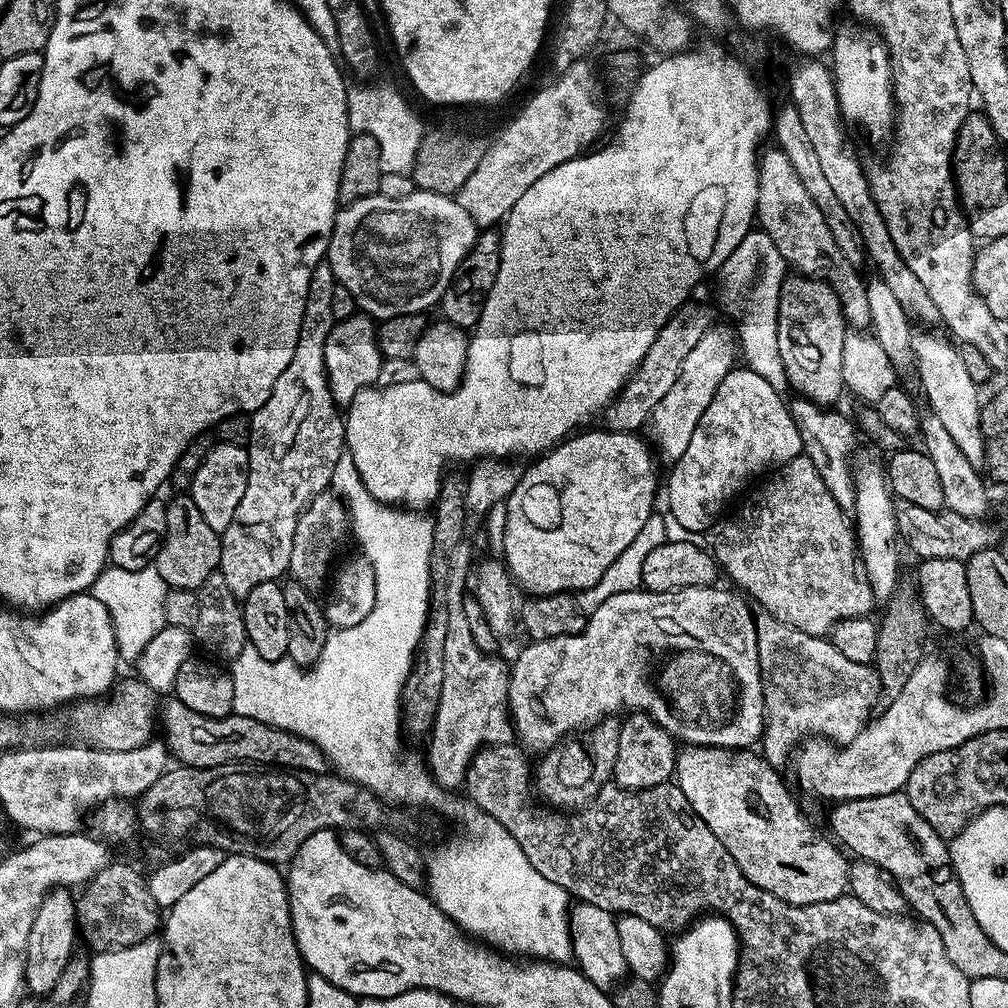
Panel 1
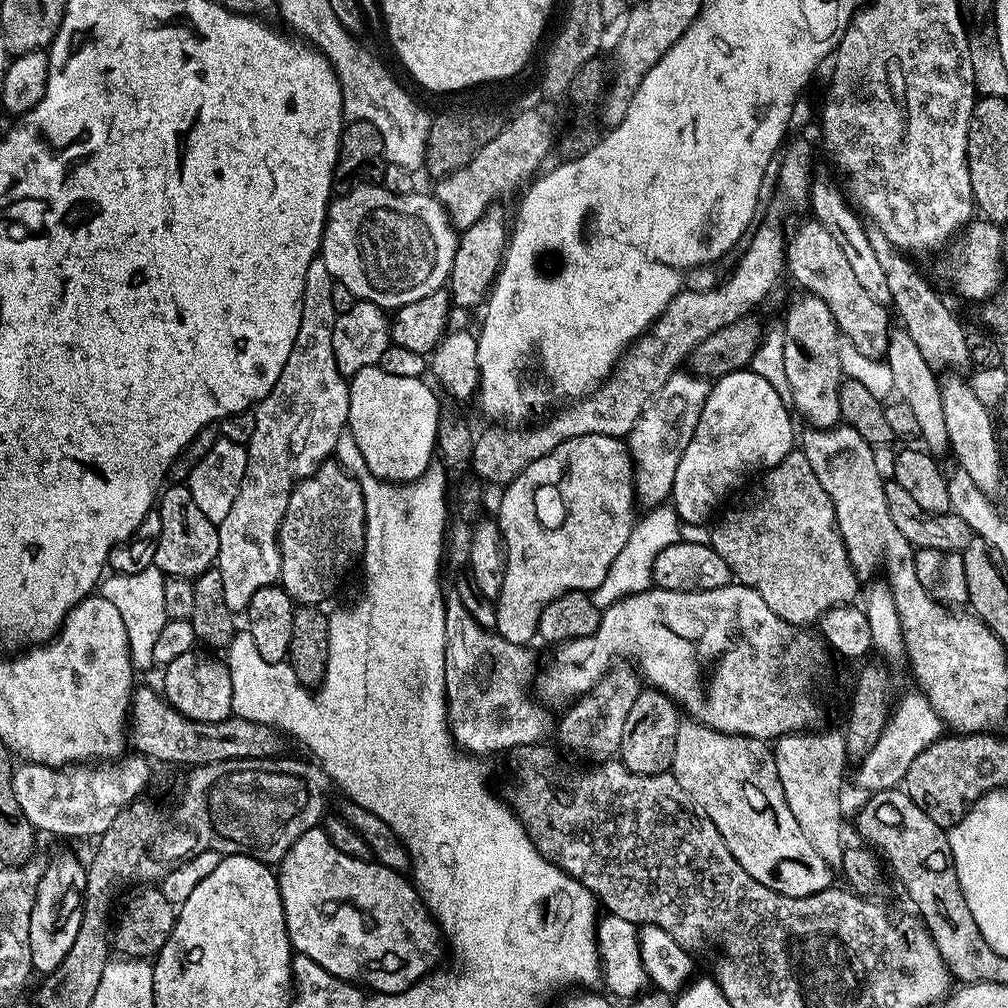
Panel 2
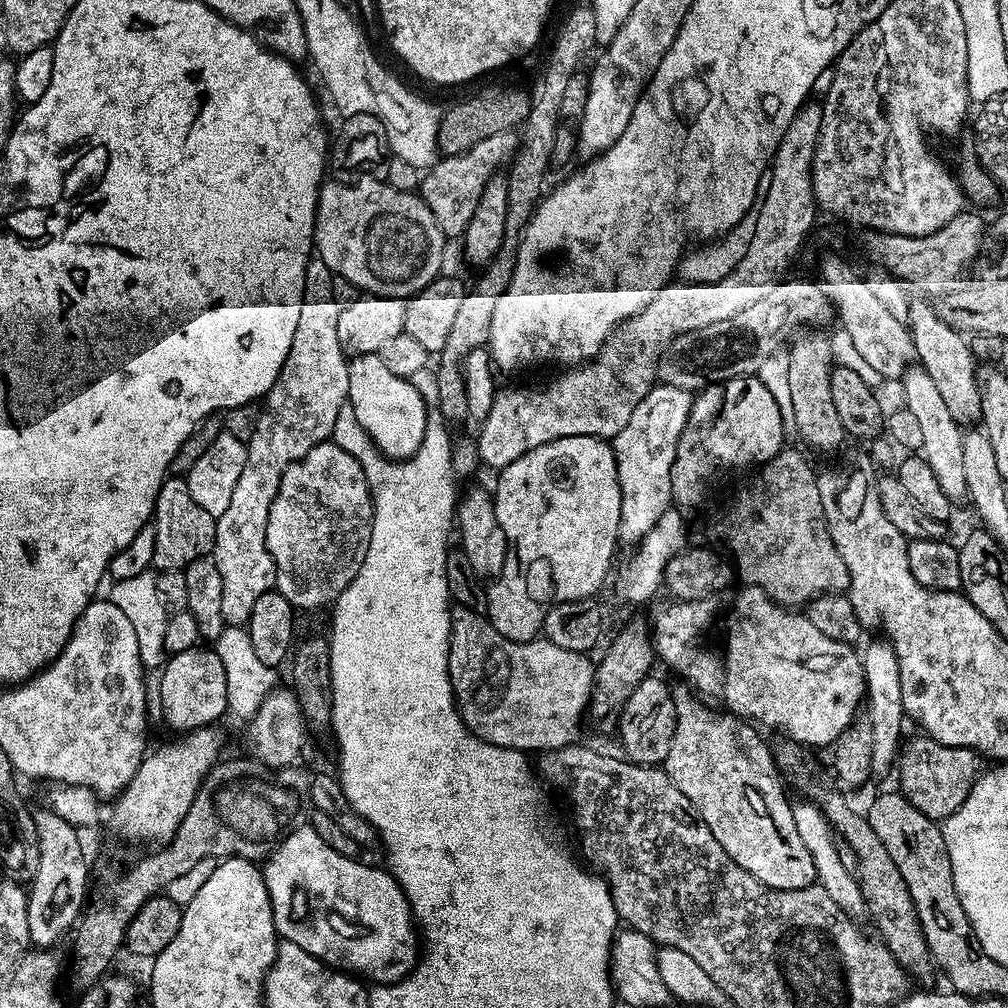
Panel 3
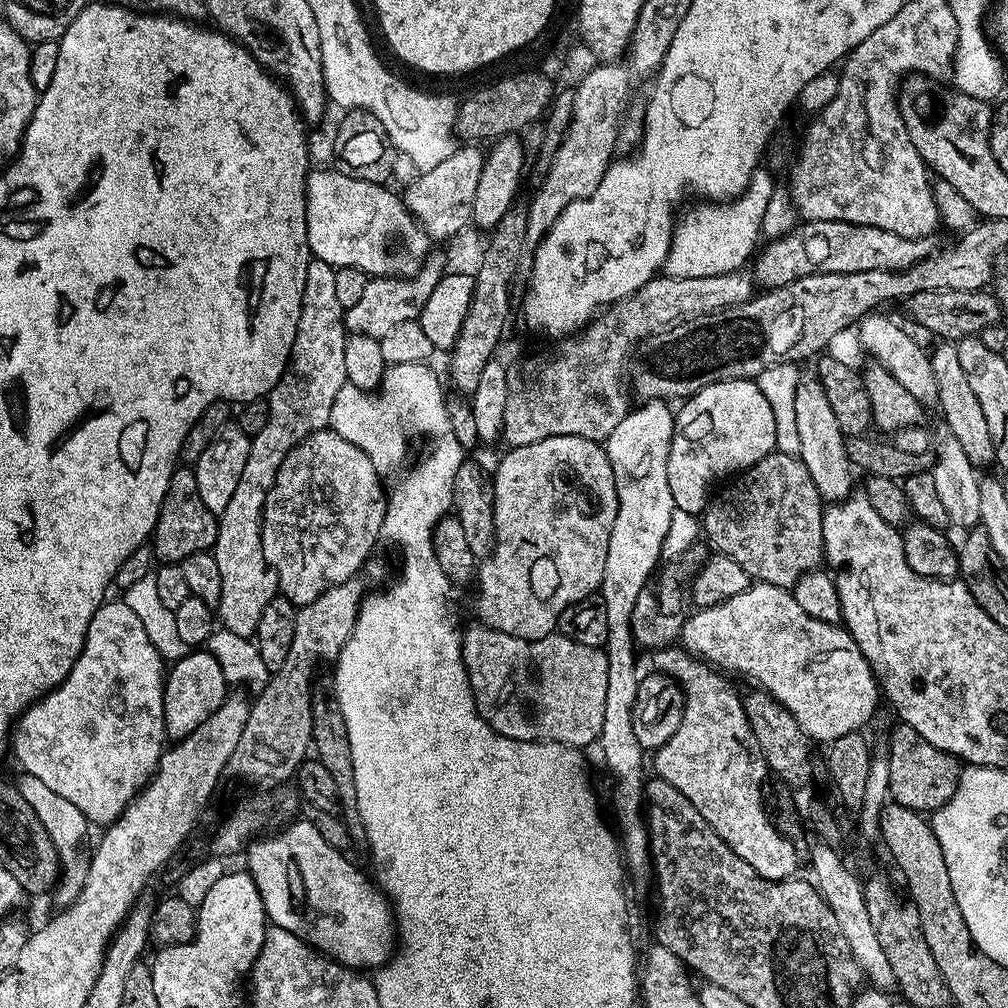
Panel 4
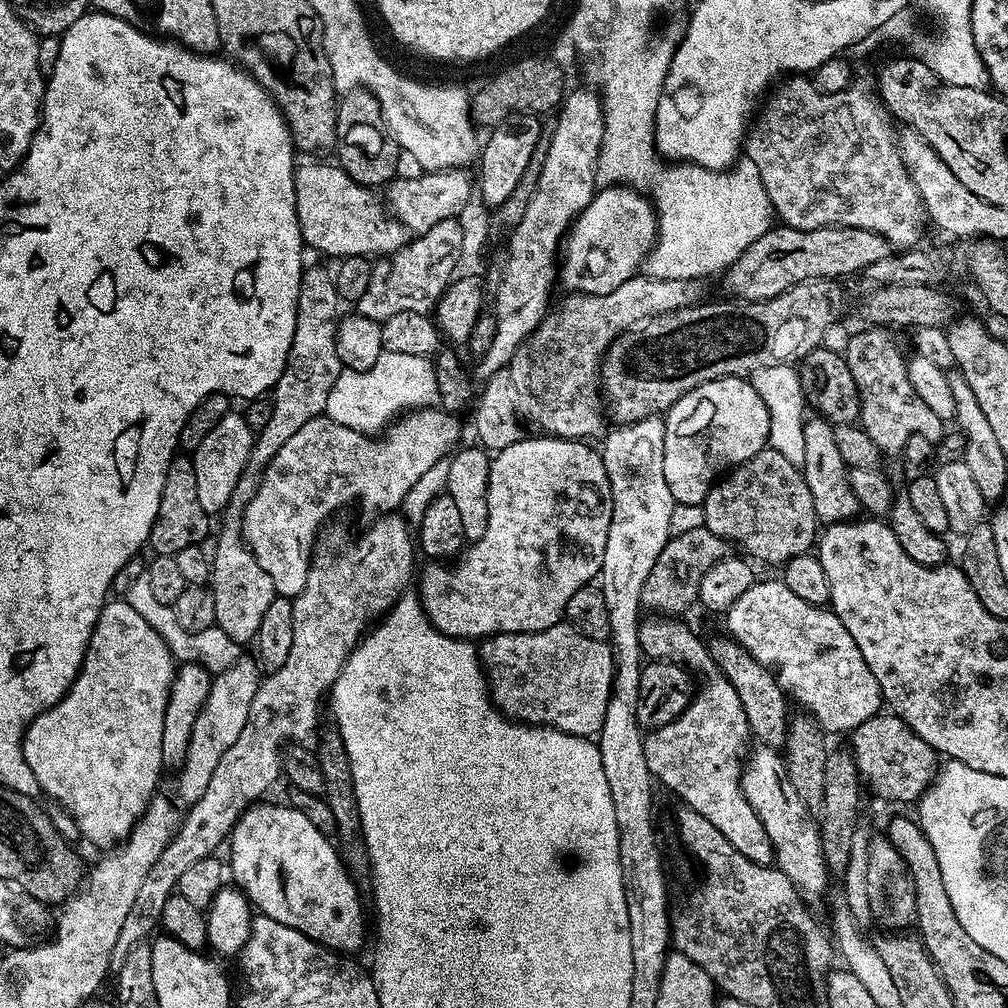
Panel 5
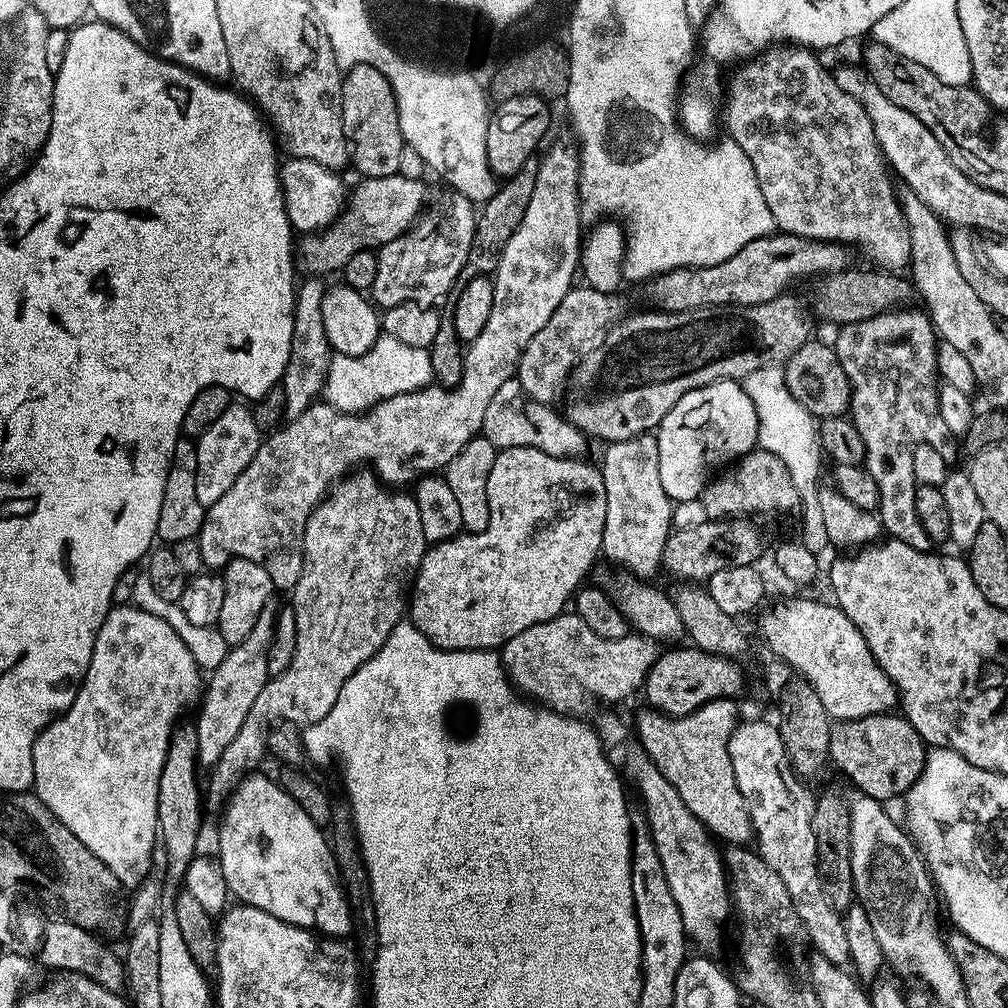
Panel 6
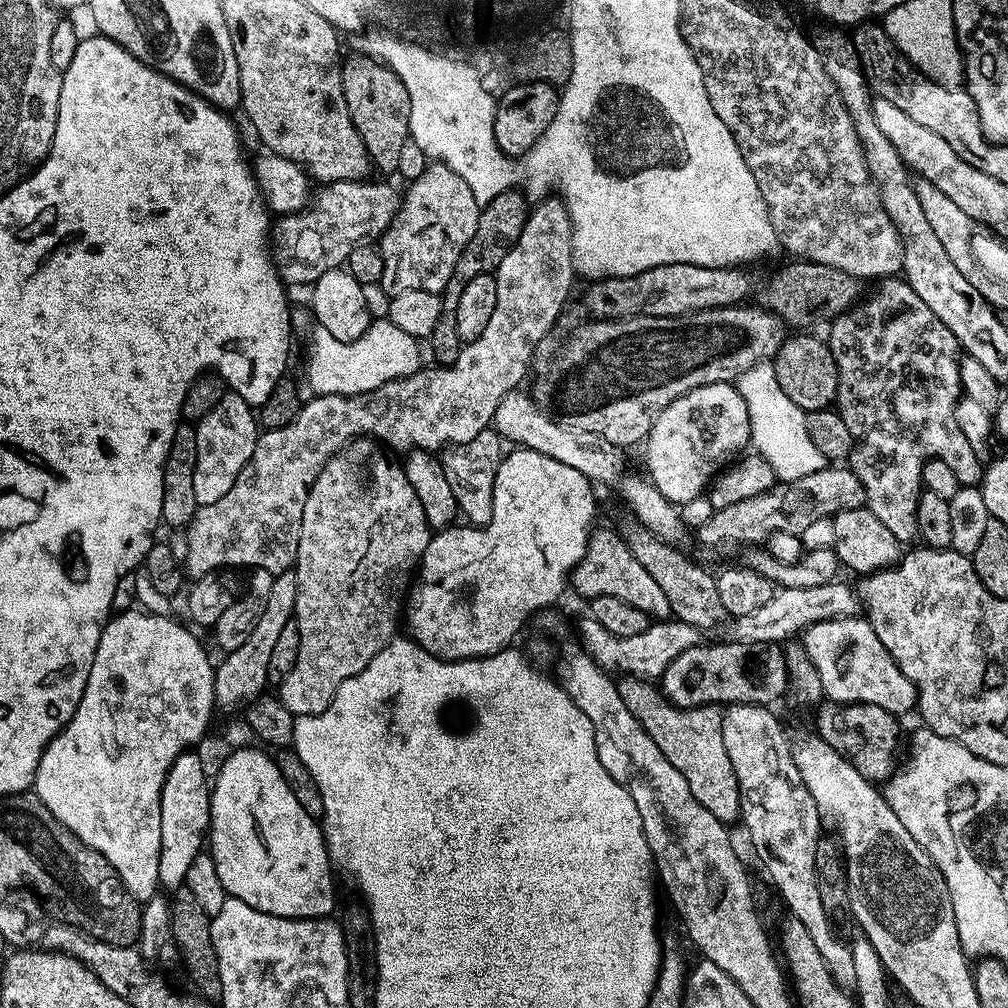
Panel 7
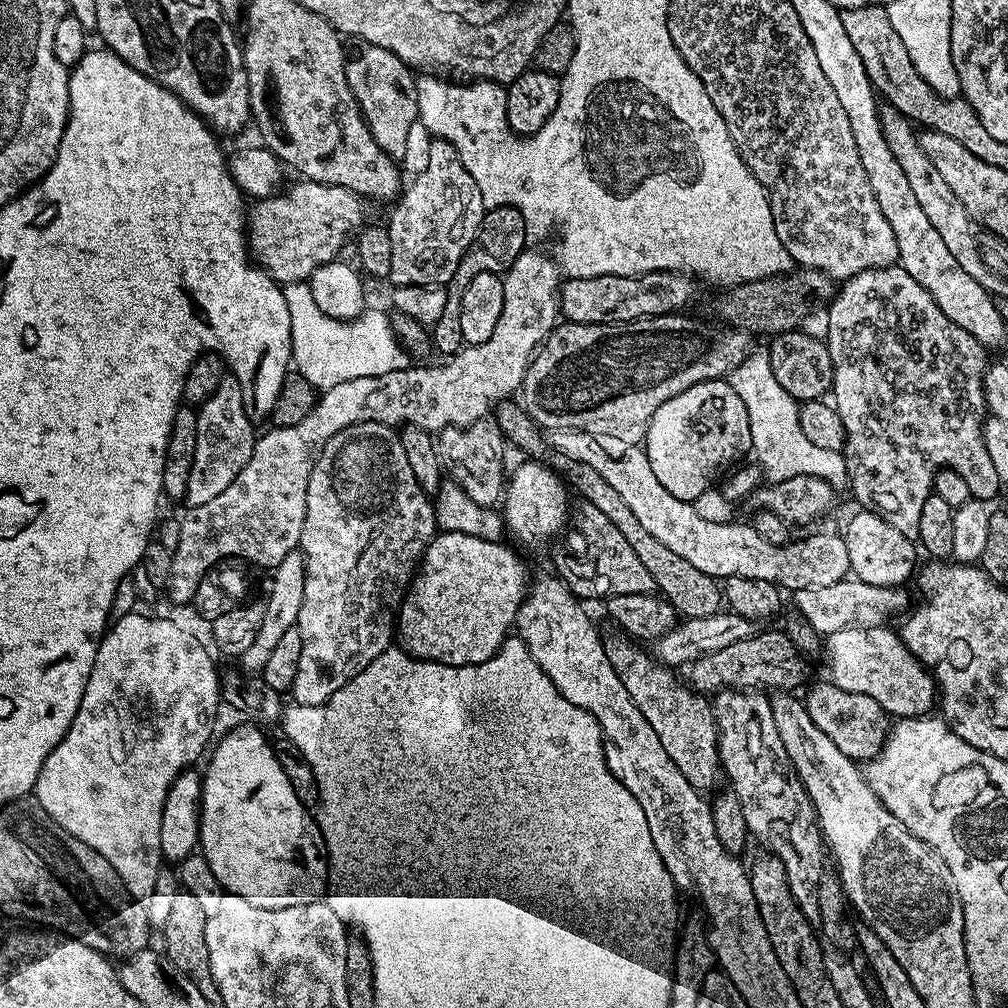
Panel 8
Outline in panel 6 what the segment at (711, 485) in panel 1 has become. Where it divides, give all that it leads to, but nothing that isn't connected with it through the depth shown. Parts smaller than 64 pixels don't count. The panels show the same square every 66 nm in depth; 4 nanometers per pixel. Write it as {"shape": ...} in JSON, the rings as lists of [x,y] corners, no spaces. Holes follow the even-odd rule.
{"shape":[[[716,380],[683,396],[680,403],[672,407],[672,412],[662,418],[654,435],[658,442],[658,476],[662,478],[662,490],[666,490],[674,502],[699,500],[713,473],[757,447],[760,418],[743,383]]]}

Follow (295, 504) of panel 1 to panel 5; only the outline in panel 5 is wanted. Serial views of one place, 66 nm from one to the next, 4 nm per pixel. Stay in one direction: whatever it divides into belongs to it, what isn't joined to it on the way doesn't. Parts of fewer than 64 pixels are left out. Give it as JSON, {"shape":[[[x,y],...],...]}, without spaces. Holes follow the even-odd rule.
{"shape":[[[305,267],[298,294],[298,314],[294,326],[294,342],[290,346],[290,354],[275,388],[270,393],[272,414],[270,422],[262,431],[255,433],[252,441],[252,453],[248,465],[238,478],[238,486],[234,486],[231,507],[223,517],[224,525],[220,528],[220,537],[216,540],[216,553],[211,553],[212,574],[210,589],[214,596],[215,627],[231,638],[233,645],[239,646],[255,641],[258,626],[262,626],[262,618],[277,596],[274,582],[270,582],[270,574],[258,566],[256,556],[249,550],[242,535],[242,512],[256,493],[260,485],[260,475],[264,472],[274,454],[282,450],[282,442],[287,442],[295,432],[302,430],[306,422],[315,416],[325,415],[326,398],[330,398],[330,390],[339,378],[342,365],[336,349],[336,325],[341,319],[342,301],[336,292],[336,277],[324,268]]]}

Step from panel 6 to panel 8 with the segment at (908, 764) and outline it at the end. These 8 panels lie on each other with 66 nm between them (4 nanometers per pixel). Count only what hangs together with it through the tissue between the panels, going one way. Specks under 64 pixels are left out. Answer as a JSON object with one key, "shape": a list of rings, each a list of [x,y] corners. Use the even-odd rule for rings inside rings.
{"shape":[[[825,682],[816,684],[803,697],[804,709],[814,718],[814,726],[842,750],[850,759],[857,762],[873,760],[882,750],[884,739],[888,737],[890,717],[874,698],[866,698],[866,694],[854,694],[850,690],[842,690],[837,684]]]}

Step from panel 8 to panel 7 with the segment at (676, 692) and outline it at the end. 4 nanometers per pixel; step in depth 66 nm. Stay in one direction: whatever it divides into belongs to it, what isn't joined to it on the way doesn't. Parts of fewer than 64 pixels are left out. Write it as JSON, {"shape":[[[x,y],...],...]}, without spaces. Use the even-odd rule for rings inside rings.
{"shape":[[[628,678],[619,685],[622,698],[638,718],[638,722],[658,742],[658,750],[670,758],[670,766],[686,778],[690,794],[725,822],[734,821],[740,815],[740,791],[736,785],[734,766],[730,766],[730,754],[726,754],[726,742],[722,742],[723,711],[717,705],[707,704],[701,708],[679,708],[665,698],[655,683],[647,679]]]}

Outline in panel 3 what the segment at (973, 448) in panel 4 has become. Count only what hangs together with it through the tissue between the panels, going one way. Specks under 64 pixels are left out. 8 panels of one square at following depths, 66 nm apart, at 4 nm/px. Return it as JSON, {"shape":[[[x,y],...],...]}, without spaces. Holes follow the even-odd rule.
{"shape":[[[913,299],[909,306],[907,324],[916,347],[916,360],[919,367],[924,368],[926,374],[930,374],[930,378],[934,378],[938,395],[946,402],[946,406],[950,406],[950,414],[954,414],[957,424],[975,425],[972,423],[980,420],[978,363],[976,364],[971,350],[968,349],[969,341],[961,333],[946,326],[946,322],[942,322],[942,318],[936,313],[935,303],[924,300]]]}

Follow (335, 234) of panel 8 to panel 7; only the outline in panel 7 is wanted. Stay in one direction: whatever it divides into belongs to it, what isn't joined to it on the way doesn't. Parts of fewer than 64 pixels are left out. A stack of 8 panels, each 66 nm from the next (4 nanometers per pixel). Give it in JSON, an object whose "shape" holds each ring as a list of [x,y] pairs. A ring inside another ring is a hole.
{"shape":[[[372,178],[362,180],[334,180],[319,189],[318,199],[303,212],[290,212],[275,221],[270,232],[270,247],[285,285],[305,284],[311,286],[322,274],[335,268],[344,268],[350,258],[350,250],[359,244],[367,244],[384,235],[394,222],[402,203],[401,193],[392,184],[375,184]]]}

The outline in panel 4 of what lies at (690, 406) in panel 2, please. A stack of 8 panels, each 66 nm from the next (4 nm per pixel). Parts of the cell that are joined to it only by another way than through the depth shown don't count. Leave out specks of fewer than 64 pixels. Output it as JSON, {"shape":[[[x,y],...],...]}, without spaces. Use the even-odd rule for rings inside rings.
{"shape":[[[650,400],[641,403],[638,406],[633,407],[631,411],[628,411],[626,416],[622,419],[622,422],[615,427],[614,432],[610,434],[608,440],[605,440],[602,444],[605,454],[610,458],[610,470],[614,470],[614,486],[618,490],[618,514],[614,518],[614,530],[610,530],[610,542],[608,543],[608,549],[606,550],[606,570],[602,574],[602,582],[598,589],[599,596],[604,599],[604,605],[606,606],[606,622],[608,623],[608,643],[606,645],[606,653],[608,656],[609,664],[609,677],[607,679],[606,687],[606,706],[605,706],[605,721],[602,722],[602,730],[598,739],[598,747],[600,746],[600,752],[604,755],[604,760],[608,763],[608,768],[612,771],[612,776],[616,779],[616,785],[612,788],[612,804],[616,807],[616,816],[620,819],[620,832],[618,828],[618,847],[622,853],[622,864],[628,872],[636,880],[648,880],[653,879],[652,874],[652,851],[650,851],[650,842],[648,841],[648,821],[646,819],[646,775],[644,776],[644,756],[646,756],[646,749],[638,742],[638,738],[634,738],[634,722],[632,721],[632,715],[634,714],[634,702],[636,701],[636,695],[638,694],[638,686],[640,685],[642,676],[641,673],[636,673],[636,652],[638,653],[638,645],[632,638],[632,631],[630,630],[630,614],[634,610],[634,602],[638,602],[638,594],[642,594],[644,588],[649,587],[650,581],[653,579],[654,573],[657,571],[658,565],[661,563],[662,557],[660,551],[664,545],[664,539],[666,538],[666,530],[670,530],[670,518],[674,514],[676,509],[676,503],[674,502],[674,494],[670,494],[670,478],[666,478],[666,462],[670,458],[670,446],[672,445],[672,435],[674,434],[674,426],[676,425],[676,418],[671,408],[663,400]]]}

